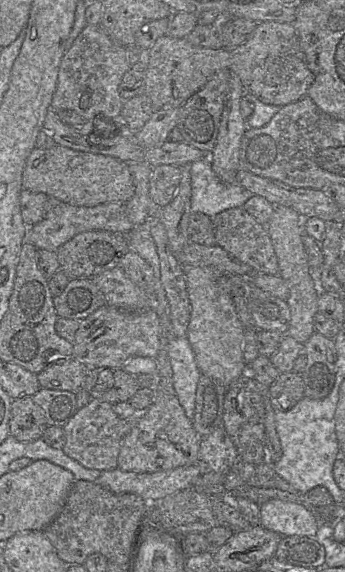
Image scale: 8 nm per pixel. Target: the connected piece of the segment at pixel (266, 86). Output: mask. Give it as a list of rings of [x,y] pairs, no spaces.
[[[259,22],[250,38],[234,48],[205,48],[193,45],[187,38],[163,35],[154,42],[149,51],[149,64],[145,71],[145,94],[150,98],[154,110],[179,108],[222,69],[229,69],[233,75],[237,75],[245,92],[253,94],[265,104],[277,106],[285,106],[307,96],[314,81],[314,75],[300,47],[298,32],[292,23]]]

